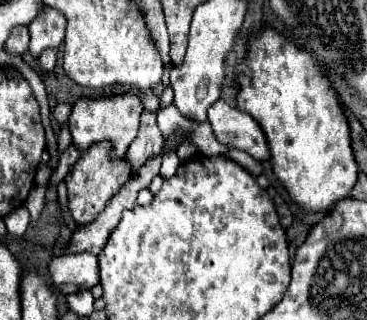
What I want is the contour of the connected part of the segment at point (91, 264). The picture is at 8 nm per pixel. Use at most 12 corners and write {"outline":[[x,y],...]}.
{"outline":[[92,253],[54,257],[48,277],[62,295],[100,281]]}

